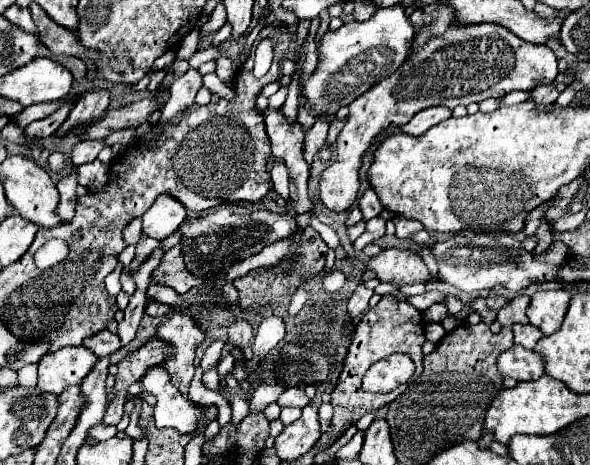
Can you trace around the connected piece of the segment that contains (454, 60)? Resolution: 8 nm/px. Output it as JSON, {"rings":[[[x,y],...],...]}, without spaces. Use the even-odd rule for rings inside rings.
{"rings":[[[473,24],[471,28],[451,28],[435,38],[429,38],[427,44],[423,46],[421,52],[409,56],[399,70],[395,70],[389,78],[381,80],[375,84],[371,90],[367,90],[363,96],[355,98],[349,106],[349,118],[343,130],[339,132],[337,138],[337,148],[335,148],[335,160],[327,164],[319,178],[319,196],[321,202],[331,208],[331,210],[347,210],[353,206],[357,192],[359,192],[359,170],[363,164],[363,154],[369,150],[373,140],[387,128],[399,128],[407,124],[419,110],[429,108],[429,106],[447,106],[455,108],[459,104],[471,104],[471,102],[481,102],[485,98],[501,98],[507,92],[513,90],[533,90],[537,84],[543,80],[555,80],[559,74],[557,70],[557,56],[551,48],[545,44],[531,44],[515,34],[511,34],[507,28],[499,24]]]}

